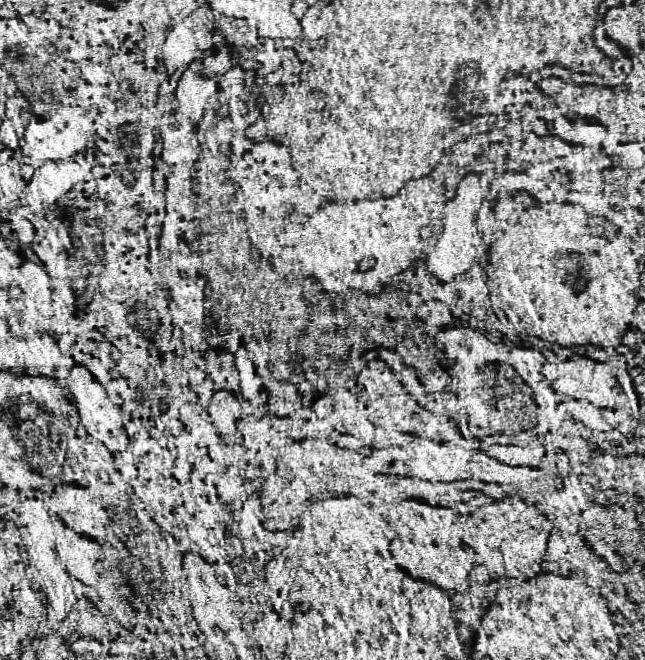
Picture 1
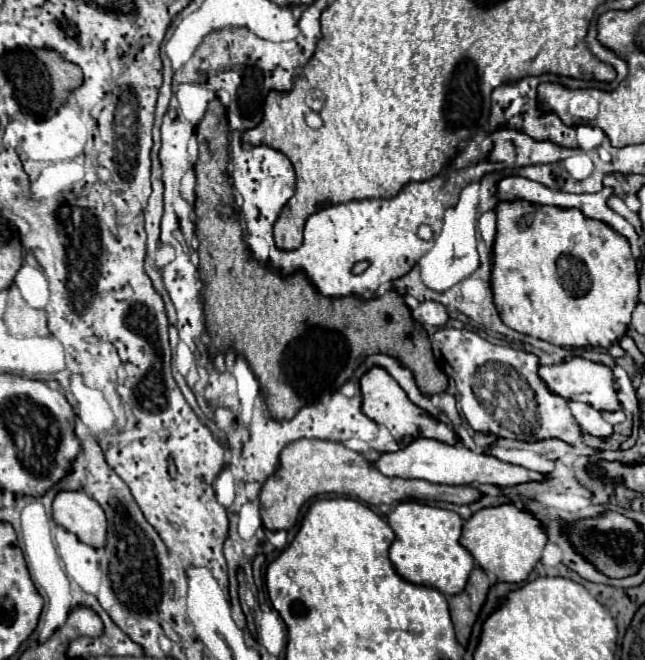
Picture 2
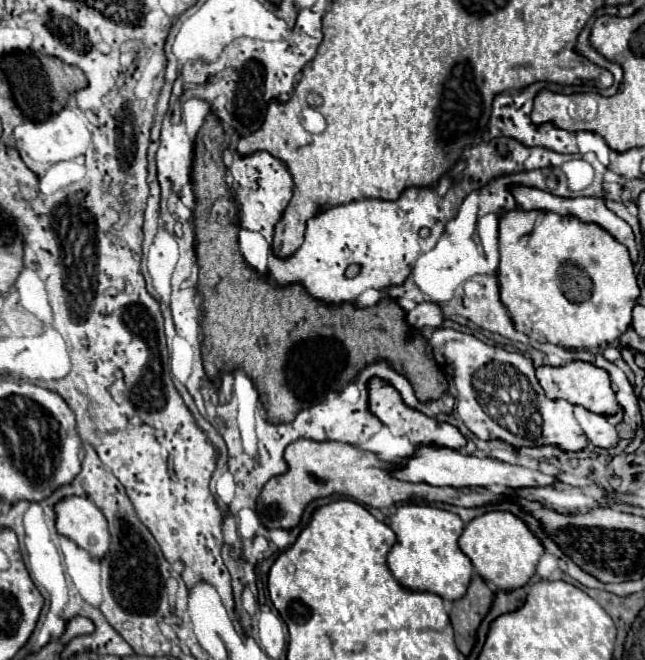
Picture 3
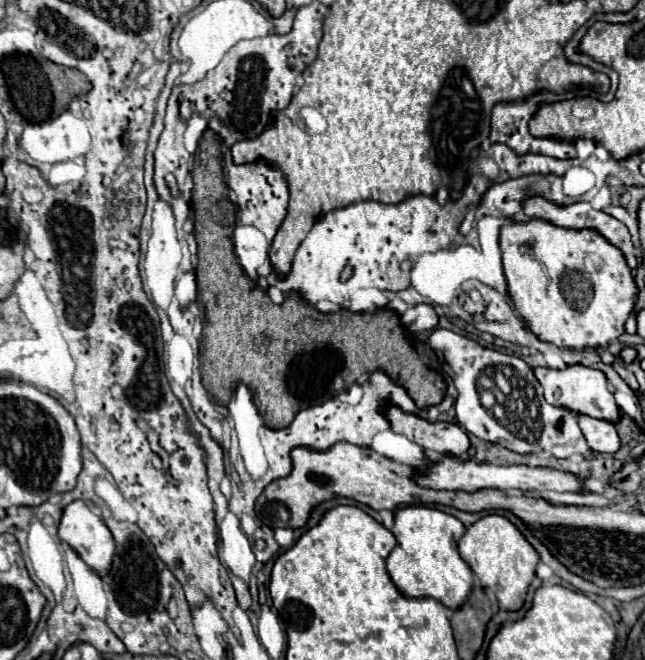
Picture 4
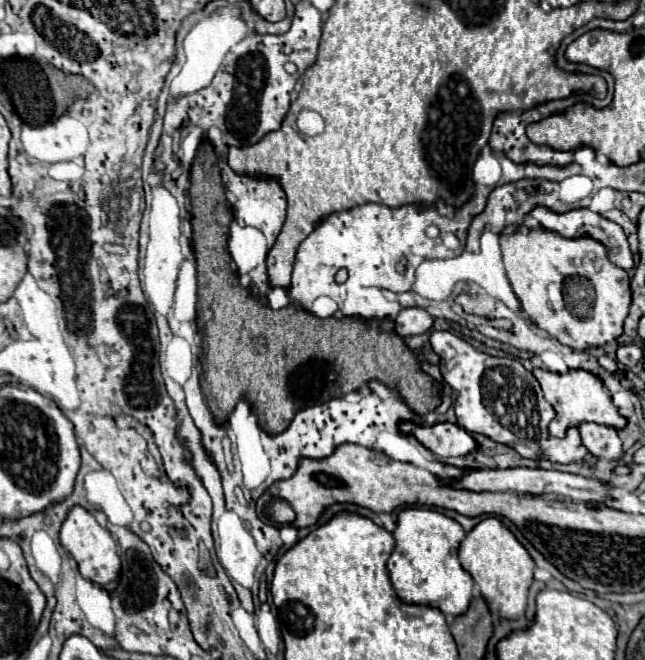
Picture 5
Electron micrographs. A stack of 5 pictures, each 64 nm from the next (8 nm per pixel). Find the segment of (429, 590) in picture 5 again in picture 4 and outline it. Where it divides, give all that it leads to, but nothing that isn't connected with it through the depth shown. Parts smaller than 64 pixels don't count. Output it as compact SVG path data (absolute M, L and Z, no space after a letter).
M406 506L396 510L392 534L397 545L386 560L392 582L406 598L434 598L450 610L458 610L474 586L474 574L458 554L458 540L466 528L446 512L428 506Z

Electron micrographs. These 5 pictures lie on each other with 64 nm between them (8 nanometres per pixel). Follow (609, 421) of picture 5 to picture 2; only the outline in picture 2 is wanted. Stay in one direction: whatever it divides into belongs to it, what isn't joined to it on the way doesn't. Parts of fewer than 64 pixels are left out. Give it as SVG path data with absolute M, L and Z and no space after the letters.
M572 358L568 362L562 364L554 364L554 366L540 366L538 376L542 378L542 382L548 386L548 390L556 396L562 396L566 400L576 400L576 402L584 402L588 406L592 406L594 410L620 410L620 402L616 398L616 390L614 390L614 378L612 378L612 370L590 362L586 358Z

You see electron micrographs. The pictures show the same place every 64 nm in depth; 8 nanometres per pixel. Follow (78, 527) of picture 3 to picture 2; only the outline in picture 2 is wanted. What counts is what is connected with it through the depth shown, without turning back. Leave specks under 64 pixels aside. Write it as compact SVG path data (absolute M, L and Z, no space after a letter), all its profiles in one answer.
M60 492L54 498L52 504L52 516L54 522L64 528L66 532L74 534L80 542L92 546L92 548L104 548L106 546L106 516L100 504L92 498L88 498L84 492Z

